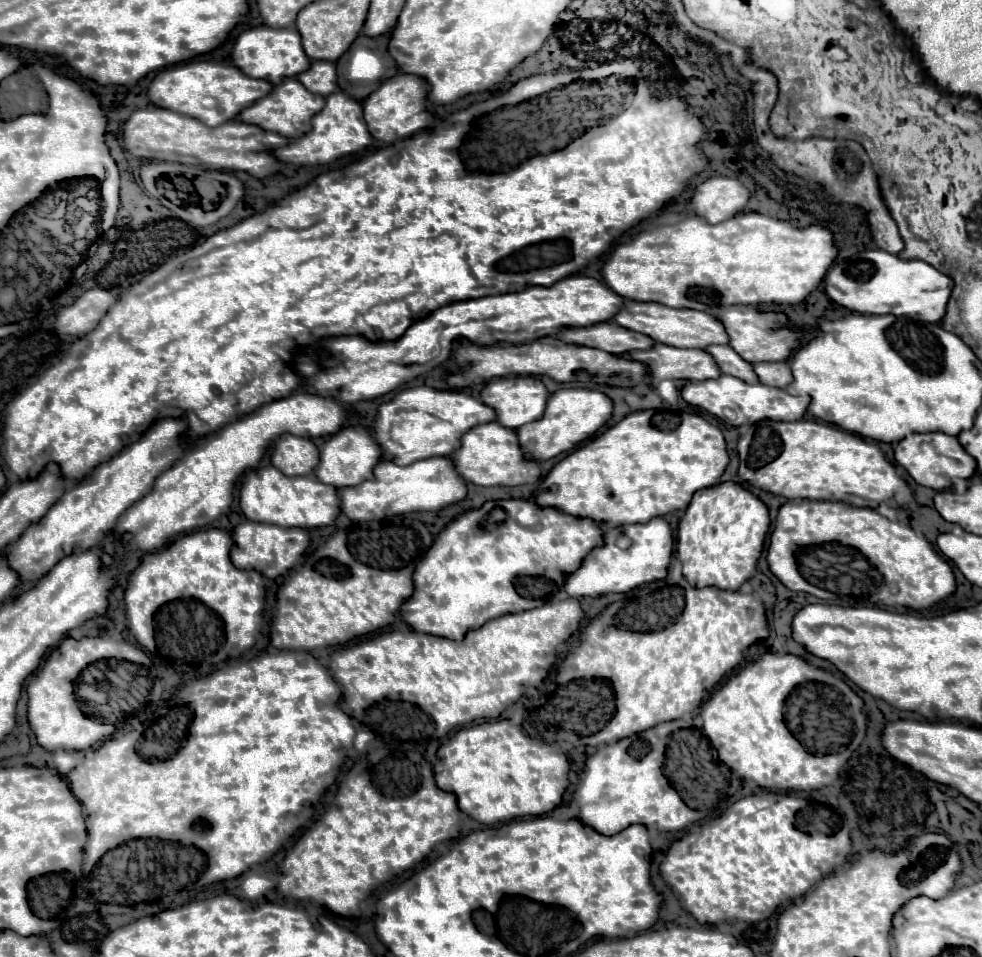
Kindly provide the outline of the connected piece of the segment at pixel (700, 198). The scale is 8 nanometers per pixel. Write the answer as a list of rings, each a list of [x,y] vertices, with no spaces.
[[[710,177],[696,185],[690,209],[708,223],[722,223],[742,211],[748,195],[748,189],[736,179]]]

